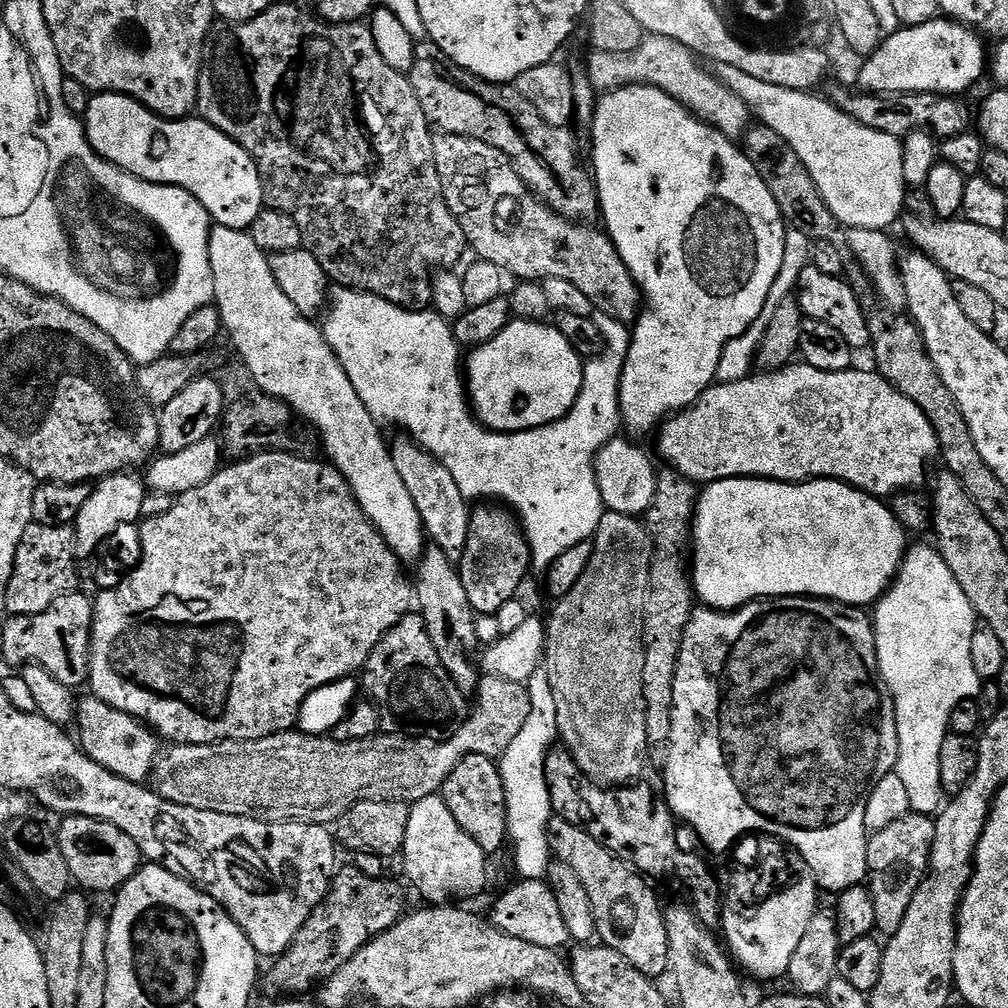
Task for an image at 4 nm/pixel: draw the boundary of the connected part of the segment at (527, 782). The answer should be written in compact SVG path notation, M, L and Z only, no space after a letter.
M543 670L535 672L527 682L530 714L526 726L518 730L518 738L499 757L498 763L508 811L507 843L512 844L512 860L516 863L516 876L522 880L544 880L548 873L550 853L548 850L548 824L554 819L552 799L544 777L544 763L550 749L557 743L556 711L554 694L550 690L548 674Z

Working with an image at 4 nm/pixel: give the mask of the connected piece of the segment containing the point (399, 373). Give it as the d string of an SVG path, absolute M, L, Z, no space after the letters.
M337 287L335 291L331 293L330 299L326 304L326 315L323 317L323 320L325 320L324 324L322 323L322 331L324 337L328 340L328 345L334 350L338 362L346 370L346 374L350 378L354 390L358 390L358 398L362 398L366 410L374 419L378 422L383 422L385 425L387 425L386 423L397 424L398 427L405 428L408 431L405 433L411 439L415 440L421 448L425 448L431 456L438 458L438 462L442 462L442 466L446 466L446 470L450 470L450 474L454 477L454 482L458 482L458 490L462 490L465 500L469 502L499 502L501 505L511 509L518 517L519 524L528 539L528 545L531 548L531 567L533 569L537 570L537 568L540 568L540 570L547 570L556 559L562 554L566 554L566 550L570 550L570 546L578 546L579 544L591 541L592 536L596 532L598 522L606 511L602 502L602 494L596 485L596 454L602 446L606 446L606 442L617 439L619 432L616 431L621 431L622 428L620 379L624 373L624 363L628 357L628 351L632 345L632 333L629 325L610 318L610 314L593 311L591 320L593 325L601 332L603 348L596 356L583 361L584 374L580 377L580 390L576 393L576 401L571 410L561 420L555 420L546 426L538 426L525 432L490 432L476 419L469 401L466 399L466 384L462 379L462 356L460 360L462 352L456 340L452 337L449 321L445 320L443 316L439 316L434 310L408 312L405 308L399 308L382 298L371 296L365 292L356 292L353 288Z

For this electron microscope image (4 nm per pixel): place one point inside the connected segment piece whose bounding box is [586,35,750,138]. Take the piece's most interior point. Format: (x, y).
(659, 62)

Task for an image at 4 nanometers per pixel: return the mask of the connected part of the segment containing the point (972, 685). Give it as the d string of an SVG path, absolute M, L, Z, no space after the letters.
M916 544L907 549L904 559L900 562L900 568L896 571L896 579L888 586L888 591L881 595L874 605L874 627L876 629L876 671L887 695L892 701L892 708L896 712L896 725L898 726L898 762L896 763L895 775L902 778L906 786L906 794L910 794L910 806L916 814L936 814L942 807L942 799L945 790L940 784L940 755L942 754L942 742L944 737L949 735L950 714L963 700L971 700L979 697L982 687L982 679L975 673L974 665L971 662L970 644L971 636L978 629L978 617L970 606L970 598L962 594L962 586L958 586L958 578L950 574L950 566L940 557L935 547L924 544Z

